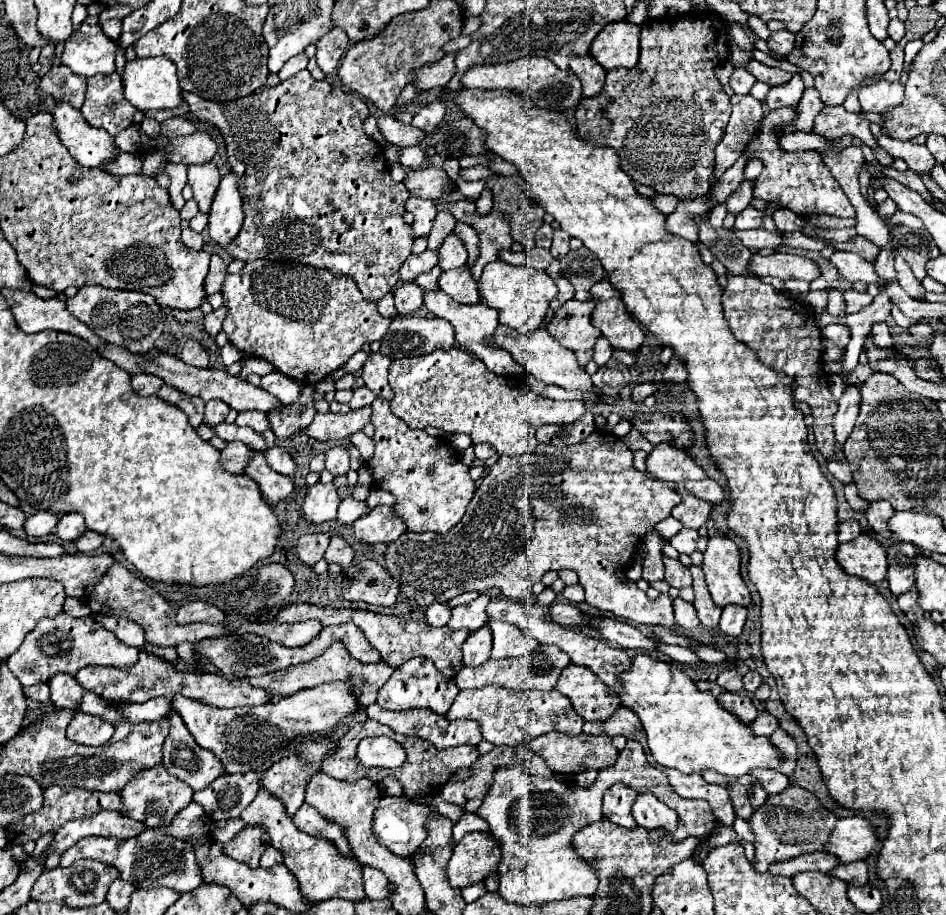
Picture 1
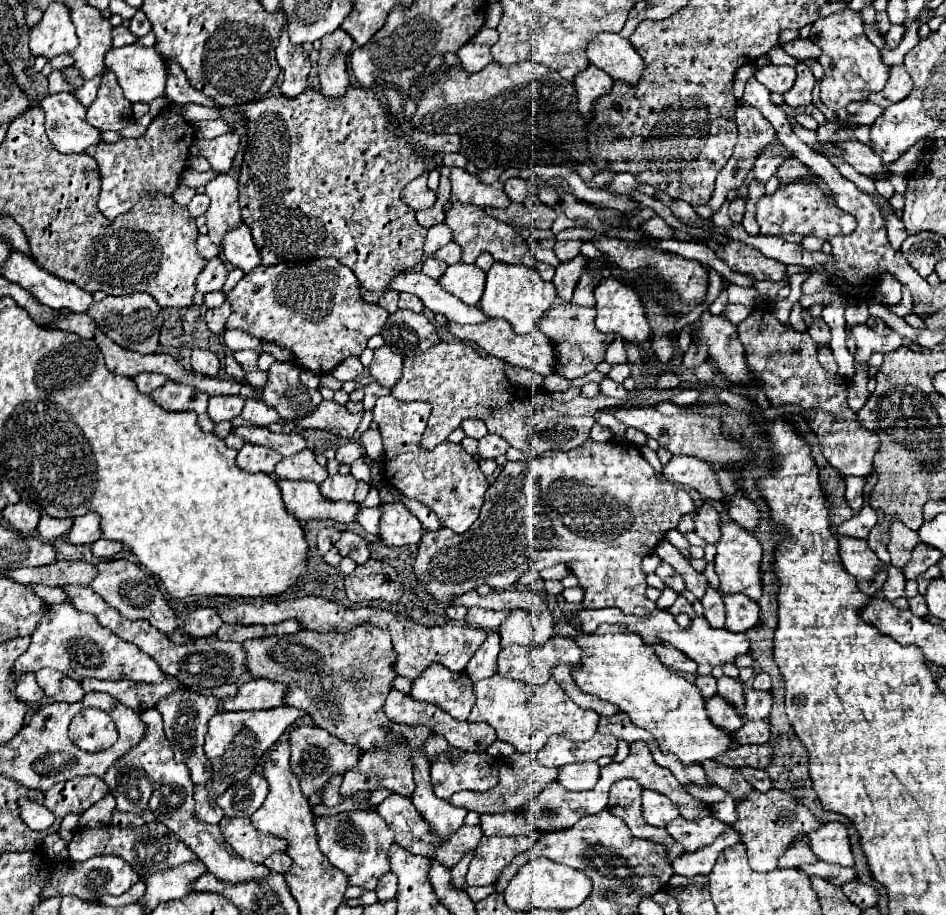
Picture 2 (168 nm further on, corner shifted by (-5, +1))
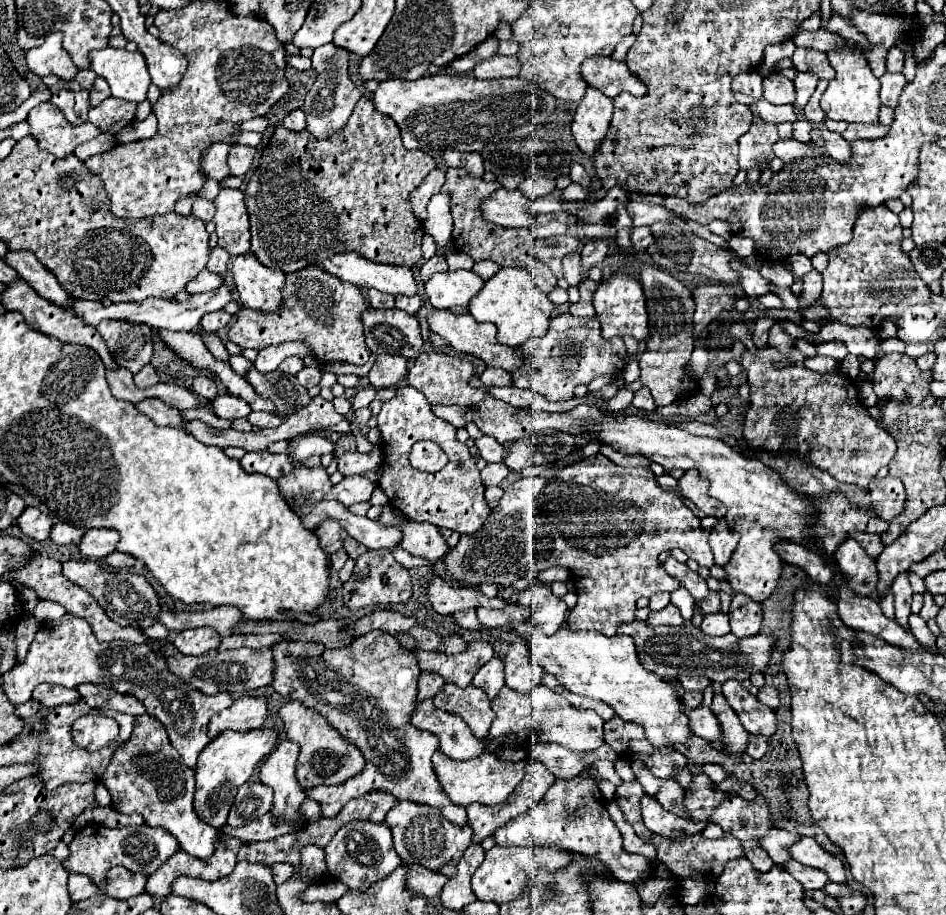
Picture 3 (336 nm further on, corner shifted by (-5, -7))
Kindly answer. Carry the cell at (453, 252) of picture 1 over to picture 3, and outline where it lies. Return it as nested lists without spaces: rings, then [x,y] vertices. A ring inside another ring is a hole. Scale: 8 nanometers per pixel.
[[[449,168],[447,170],[447,180],[441,188],[441,192],[447,192],[451,196],[451,214],[453,214],[453,240],[455,240],[455,250],[469,254],[475,262],[479,260],[493,260],[499,266],[517,266],[525,268],[531,276],[537,288],[545,294],[549,294],[557,286],[557,278],[553,272],[535,256],[533,244],[535,244],[535,234],[525,228],[503,228],[491,222],[485,222],[481,214],[481,202],[493,194],[493,190],[499,190],[499,182],[485,182],[483,178],[473,178],[465,168]]]

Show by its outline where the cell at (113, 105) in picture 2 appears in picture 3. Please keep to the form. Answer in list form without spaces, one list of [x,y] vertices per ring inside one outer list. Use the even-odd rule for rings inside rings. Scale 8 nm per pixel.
[[[107,98],[99,106],[89,110],[89,122],[93,122],[101,132],[117,134],[135,118],[137,102],[125,102],[121,98]]]

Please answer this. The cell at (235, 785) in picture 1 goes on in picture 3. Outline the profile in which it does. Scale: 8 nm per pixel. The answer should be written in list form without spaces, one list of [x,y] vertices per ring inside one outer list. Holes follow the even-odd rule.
[[[247,782],[239,788],[227,824],[229,826],[245,826],[253,820],[259,820],[273,806],[273,790],[261,782]]]

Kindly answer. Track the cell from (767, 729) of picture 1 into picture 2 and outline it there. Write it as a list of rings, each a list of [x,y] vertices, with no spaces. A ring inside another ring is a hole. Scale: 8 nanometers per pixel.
[[[767,720],[745,722],[737,732],[733,732],[733,738],[739,744],[763,744],[771,738],[771,724]]]

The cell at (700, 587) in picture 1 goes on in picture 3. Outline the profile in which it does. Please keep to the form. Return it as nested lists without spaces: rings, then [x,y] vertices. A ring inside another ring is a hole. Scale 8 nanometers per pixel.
[[[717,612],[717,614],[709,614],[703,618],[701,622],[701,630],[709,636],[723,636],[723,634],[729,634],[729,616],[723,614],[723,612]]]

